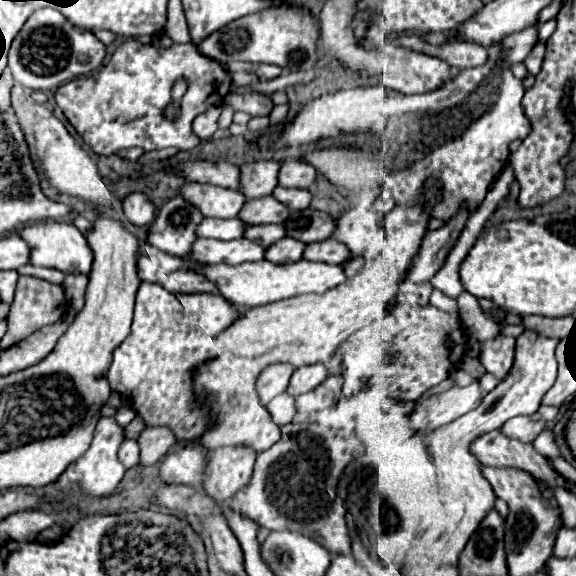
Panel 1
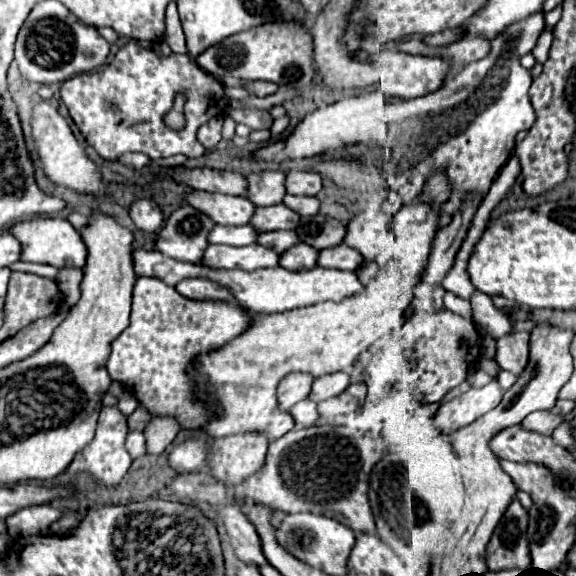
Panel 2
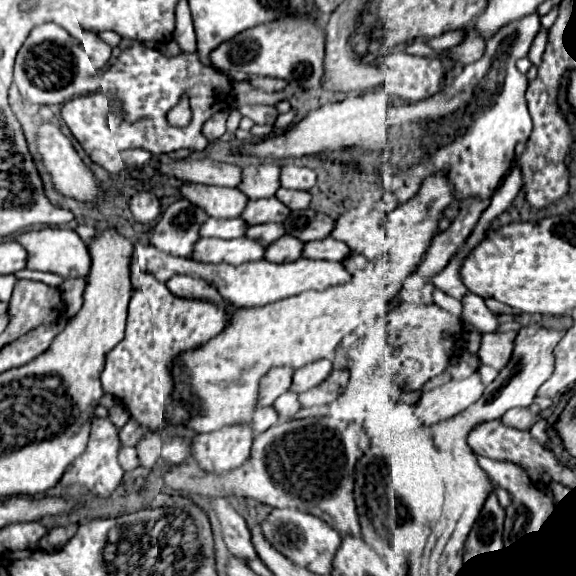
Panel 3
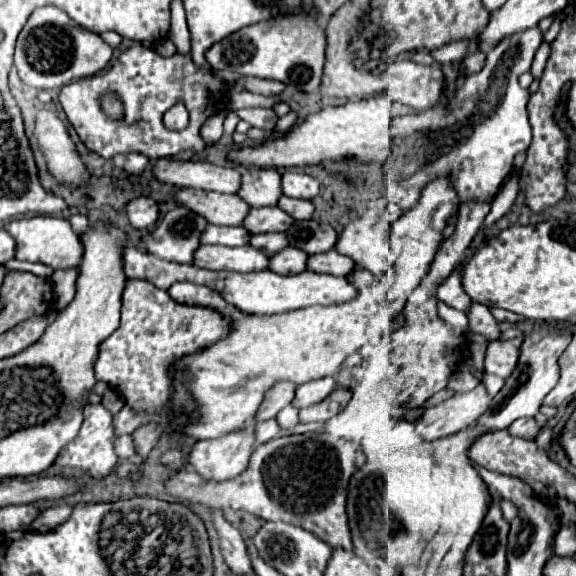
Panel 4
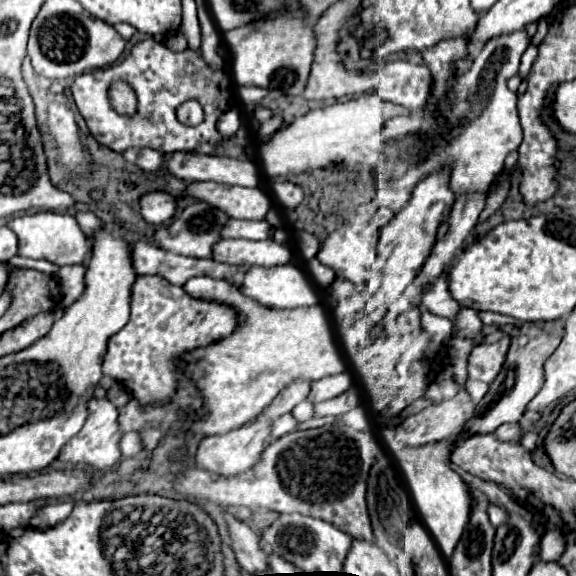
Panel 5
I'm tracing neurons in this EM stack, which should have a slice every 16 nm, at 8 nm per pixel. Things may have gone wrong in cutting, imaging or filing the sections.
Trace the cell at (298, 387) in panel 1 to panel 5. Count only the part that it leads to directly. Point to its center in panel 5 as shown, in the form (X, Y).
(334, 386)

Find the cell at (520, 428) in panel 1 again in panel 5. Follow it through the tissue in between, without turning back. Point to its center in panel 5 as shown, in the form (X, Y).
(510, 432)

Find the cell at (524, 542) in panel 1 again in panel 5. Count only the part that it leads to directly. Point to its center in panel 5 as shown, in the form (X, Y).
(518, 543)

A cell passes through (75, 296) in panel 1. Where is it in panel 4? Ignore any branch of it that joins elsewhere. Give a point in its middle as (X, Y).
(64, 282)

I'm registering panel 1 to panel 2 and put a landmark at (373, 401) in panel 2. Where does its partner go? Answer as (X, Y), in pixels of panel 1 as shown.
(348, 396)

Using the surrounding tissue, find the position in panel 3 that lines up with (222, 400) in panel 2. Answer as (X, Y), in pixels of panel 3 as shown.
(205, 398)

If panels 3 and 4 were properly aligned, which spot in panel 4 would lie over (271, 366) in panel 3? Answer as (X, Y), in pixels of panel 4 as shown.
(276, 377)

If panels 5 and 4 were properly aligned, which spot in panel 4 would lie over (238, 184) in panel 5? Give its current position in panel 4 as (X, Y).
(216, 190)

